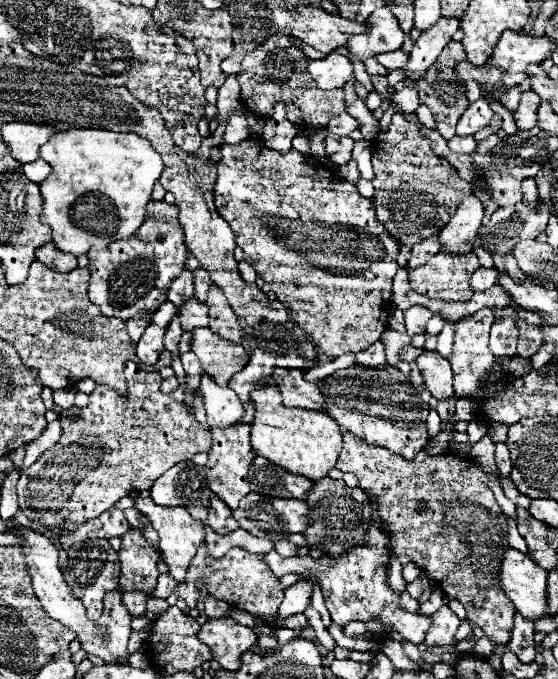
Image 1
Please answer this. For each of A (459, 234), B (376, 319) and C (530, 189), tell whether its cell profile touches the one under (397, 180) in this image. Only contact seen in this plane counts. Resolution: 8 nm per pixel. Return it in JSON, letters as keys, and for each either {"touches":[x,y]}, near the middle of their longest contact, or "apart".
{"A":{"touches":[455,210]},"B":{"touches":[382,223]},"C":"apart"}

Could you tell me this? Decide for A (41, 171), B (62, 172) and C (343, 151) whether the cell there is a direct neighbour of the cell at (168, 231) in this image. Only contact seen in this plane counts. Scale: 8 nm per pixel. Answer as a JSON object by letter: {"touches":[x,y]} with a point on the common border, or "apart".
{"A":"apart","B":{"touches":[124,238]},"C":"apart"}

